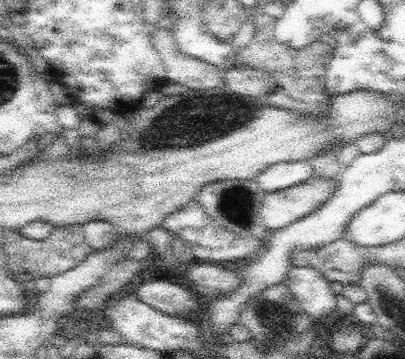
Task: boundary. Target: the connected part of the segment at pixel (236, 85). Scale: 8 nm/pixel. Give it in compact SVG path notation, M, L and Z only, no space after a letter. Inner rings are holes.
M234 66L224 74L224 84L236 95L268 97L276 88L277 81L268 72L248 66Z

